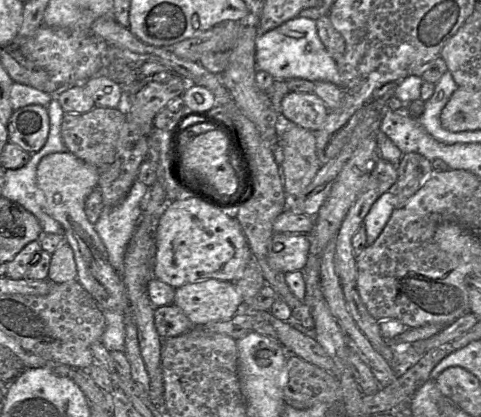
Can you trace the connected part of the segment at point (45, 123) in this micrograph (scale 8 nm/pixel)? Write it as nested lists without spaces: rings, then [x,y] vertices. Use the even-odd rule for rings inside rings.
[[[27,105],[14,110],[8,121],[8,140],[33,154],[46,143],[49,134],[48,108]]]

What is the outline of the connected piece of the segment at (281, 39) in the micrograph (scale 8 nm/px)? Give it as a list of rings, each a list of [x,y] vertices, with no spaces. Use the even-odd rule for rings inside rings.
[[[298,16],[270,31],[259,33],[256,38],[255,59],[256,71],[268,72],[275,80],[301,78],[340,86],[337,64],[319,38],[316,20],[307,17]]]

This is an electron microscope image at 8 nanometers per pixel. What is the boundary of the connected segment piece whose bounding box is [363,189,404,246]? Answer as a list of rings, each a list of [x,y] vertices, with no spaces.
[[[393,189],[380,196],[372,205],[363,221],[367,233],[367,246],[372,245],[387,225],[395,208],[402,207],[399,204]]]

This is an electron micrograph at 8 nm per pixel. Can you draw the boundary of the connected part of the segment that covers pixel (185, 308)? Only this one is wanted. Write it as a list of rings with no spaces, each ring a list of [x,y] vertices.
[[[207,279],[185,284],[175,289],[173,305],[179,307],[195,327],[227,321],[243,310],[244,300],[235,283],[216,279]]]

